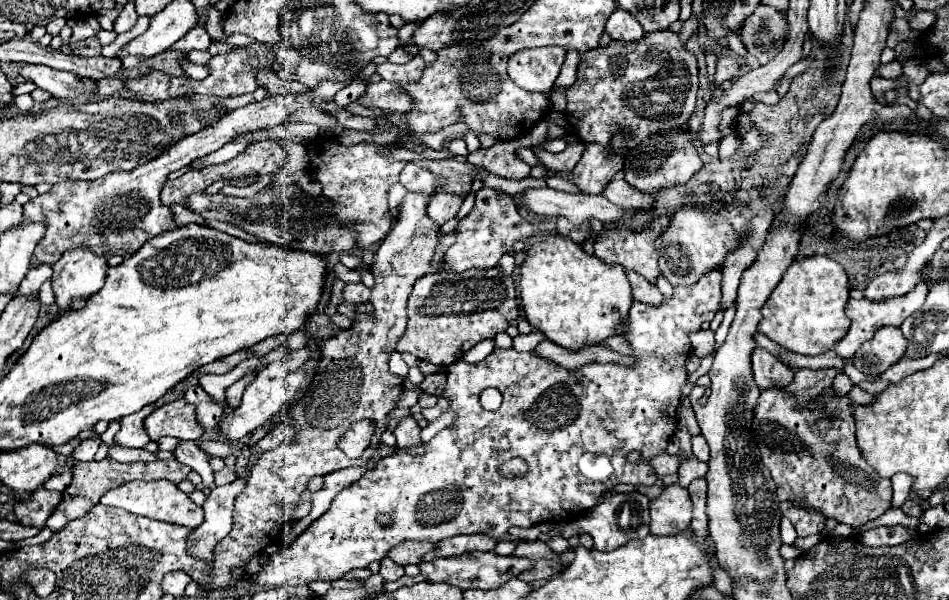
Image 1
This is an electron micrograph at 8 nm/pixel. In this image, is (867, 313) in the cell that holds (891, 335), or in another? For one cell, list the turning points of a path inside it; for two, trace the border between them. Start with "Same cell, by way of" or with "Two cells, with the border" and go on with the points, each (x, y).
Two cells, with the border (852, 359), (853, 354), (858, 352), (863, 344), (872, 340), (874, 331), (877, 328), (888, 325), (900, 327)

